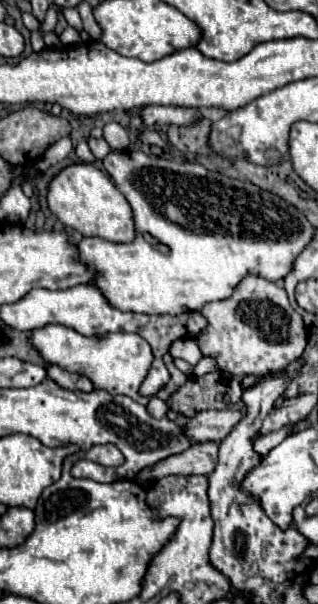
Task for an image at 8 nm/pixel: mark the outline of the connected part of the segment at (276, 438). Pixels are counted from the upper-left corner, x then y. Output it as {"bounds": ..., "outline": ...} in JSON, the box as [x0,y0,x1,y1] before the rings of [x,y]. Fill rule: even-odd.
{"bounds":[254,424,294,456],"outline":[[[292,424],[286,425],[286,428],[282,432],[272,432],[272,434],[266,434],[266,436],[258,436],[254,440],[254,452],[260,454],[260,456],[266,456],[266,452],[270,452],[270,448],[278,446],[288,434],[294,434],[294,428]]]}

